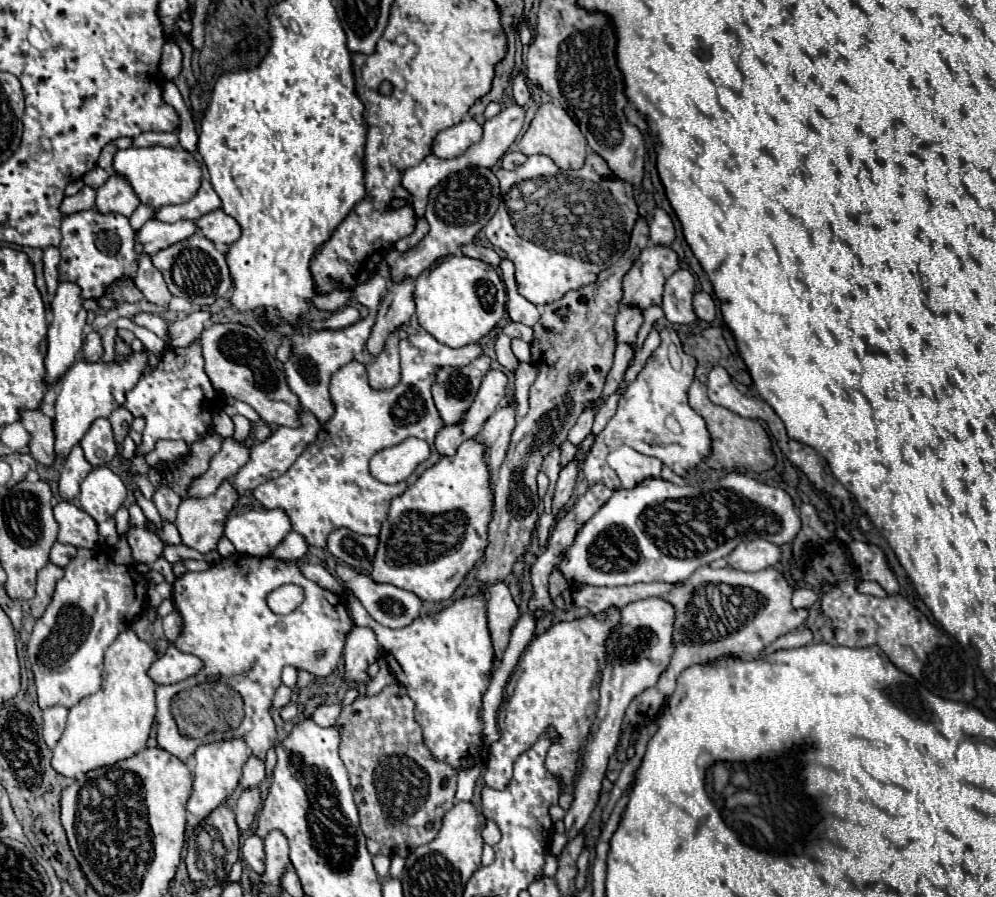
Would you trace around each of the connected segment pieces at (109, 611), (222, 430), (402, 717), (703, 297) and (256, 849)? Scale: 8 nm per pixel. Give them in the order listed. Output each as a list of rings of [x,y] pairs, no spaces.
[[[80,548],[78,556],[64,568],[64,576],[56,582],[46,612],[34,624],[28,640],[28,658],[42,710],[54,704],[72,708],[82,698],[98,692],[104,650],[144,610],[146,580],[142,574],[134,566],[118,566],[108,558],[110,550],[106,548]]]
[[[224,410],[214,414],[212,424],[214,424],[214,432],[220,434],[222,438],[230,438],[234,434],[234,422],[232,422],[232,418]]]
[[[394,682],[386,686],[378,696],[360,696],[356,702],[344,706],[334,724],[342,736],[340,758],[344,760],[350,776],[354,802],[360,812],[360,828],[366,836],[366,846],[372,856],[384,854],[390,858],[406,858],[414,848],[428,844],[436,838],[442,816],[454,806],[458,770],[446,762],[436,760],[426,748],[422,740],[422,728],[414,718],[414,710],[416,704],[406,694],[406,688]]]
[[[698,292],[694,296],[694,312],[700,320],[704,322],[712,322],[714,316],[716,316],[716,306],[714,306],[714,300],[706,294],[706,292]]]
[[[256,834],[248,836],[244,846],[242,846],[242,858],[254,872],[262,874],[264,872],[264,844],[262,844],[262,838],[258,838]]]

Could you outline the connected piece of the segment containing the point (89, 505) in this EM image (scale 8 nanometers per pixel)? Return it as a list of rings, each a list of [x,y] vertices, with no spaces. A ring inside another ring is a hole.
[[[106,466],[94,468],[80,486],[80,504],[96,520],[108,520],[116,514],[126,498],[122,480]]]

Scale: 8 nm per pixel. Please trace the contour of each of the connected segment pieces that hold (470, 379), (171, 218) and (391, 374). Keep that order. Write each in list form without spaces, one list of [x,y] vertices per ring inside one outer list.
[[[478,356],[474,362],[462,368],[444,366],[436,374],[432,396],[444,424],[460,422],[462,414],[470,408],[482,378],[490,370],[490,358]]]
[[[204,176],[198,192],[194,194],[194,198],[190,198],[188,202],[182,202],[182,204],[162,206],[162,208],[156,210],[154,218],[160,220],[160,222],[178,222],[178,220],[196,222],[200,216],[204,216],[204,214],[208,214],[216,208],[220,208],[220,198],[214,192],[210,180]]]
[[[392,332],[386,340],[386,348],[380,352],[380,356],[376,356],[374,360],[370,360],[370,356],[366,356],[366,350],[362,354],[362,364],[366,366],[368,372],[368,382],[374,390],[390,390],[394,388],[394,384],[398,384],[400,380],[400,354],[398,354],[398,334]]]

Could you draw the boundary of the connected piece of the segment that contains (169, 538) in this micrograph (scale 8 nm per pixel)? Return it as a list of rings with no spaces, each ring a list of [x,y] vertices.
[[[162,520],[162,532],[160,532],[160,536],[168,544],[178,544],[178,528],[176,528],[176,524],[168,522],[168,520]]]

